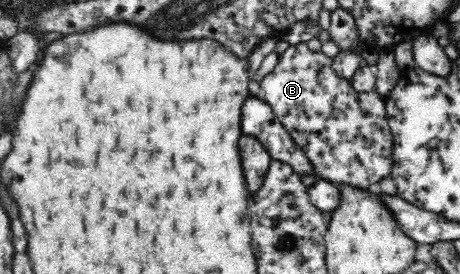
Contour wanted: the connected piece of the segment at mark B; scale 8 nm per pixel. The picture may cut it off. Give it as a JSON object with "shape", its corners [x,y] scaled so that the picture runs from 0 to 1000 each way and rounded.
{"shape":[[[663,157],[633,164],[611,197],[598,252],[565,292],[570,354],[672,580],[683,650],[809,690],[833,646],[848,642],[854,613],[854,496],[843,460],[837,361],[815,328],[772,328],[763,288],[750,288],[724,255],[724,215],[698,186],[678,186]]]}

